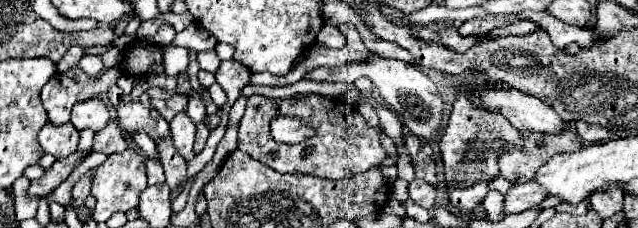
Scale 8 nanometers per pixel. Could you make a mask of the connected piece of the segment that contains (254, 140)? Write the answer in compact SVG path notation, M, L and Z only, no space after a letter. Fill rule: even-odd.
M253 95L247 101L245 115L239 125L239 139L237 149L243 153L249 153L249 157L261 161L263 165L281 171L281 173L305 173L305 175L317 175L325 179L343 179L355 173L363 173L371 167L381 165L381 161L387 157L381 141L379 141L379 129L369 127L365 119L359 115L357 105L353 107L349 101L333 101L319 95L305 95L301 99L267 99ZM287 115L287 117L299 117L315 129L315 135L309 137L309 141L303 141L301 145L285 145L273 141L269 133L271 119Z

